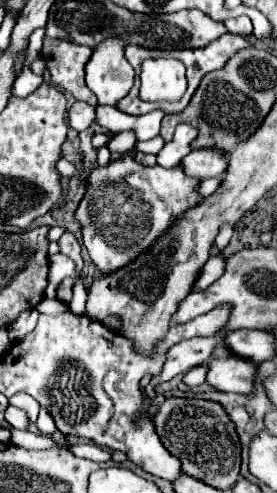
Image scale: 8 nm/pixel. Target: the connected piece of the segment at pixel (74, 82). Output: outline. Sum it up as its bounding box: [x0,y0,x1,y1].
[40,37,96,105]

